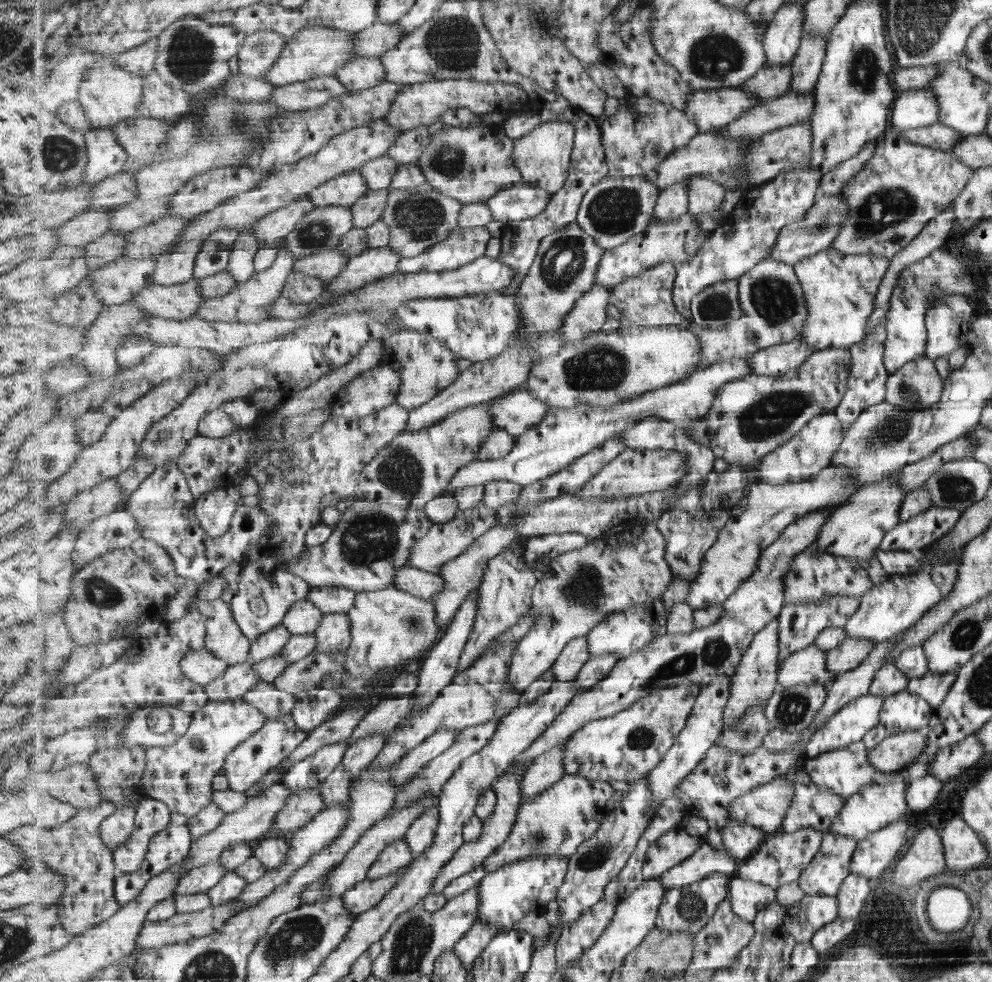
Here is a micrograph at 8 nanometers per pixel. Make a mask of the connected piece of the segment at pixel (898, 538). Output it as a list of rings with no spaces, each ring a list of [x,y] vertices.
[[[930,506],[923,513],[888,530],[881,539],[879,549],[918,553],[951,530],[959,515],[960,512],[954,508]]]

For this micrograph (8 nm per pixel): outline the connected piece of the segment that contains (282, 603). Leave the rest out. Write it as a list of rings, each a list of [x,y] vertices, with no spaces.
[[[263,555],[260,559],[252,559],[242,569],[231,600],[232,611],[245,636],[251,641],[257,640],[262,634],[279,626],[291,607],[296,602],[307,599],[312,589],[301,575],[291,572],[289,562],[280,561],[276,556]]]

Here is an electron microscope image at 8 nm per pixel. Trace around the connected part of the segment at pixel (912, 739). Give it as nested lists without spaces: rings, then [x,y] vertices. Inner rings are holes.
[[[903,731],[886,736],[869,753],[869,760],[881,773],[896,772],[918,758],[925,748],[924,731]]]

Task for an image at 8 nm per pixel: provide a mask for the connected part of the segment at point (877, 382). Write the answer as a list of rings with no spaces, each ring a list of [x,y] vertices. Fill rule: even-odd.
[[[880,323],[877,324],[863,341],[849,348],[849,352],[853,354],[854,367],[851,368],[851,376],[847,380],[848,392],[845,393],[844,400],[841,401],[841,404],[833,410],[840,418],[845,430],[852,424],[855,424],[861,414],[870,406],[875,406],[884,400],[884,384],[888,378],[883,363],[885,337],[885,327],[883,323]]]

